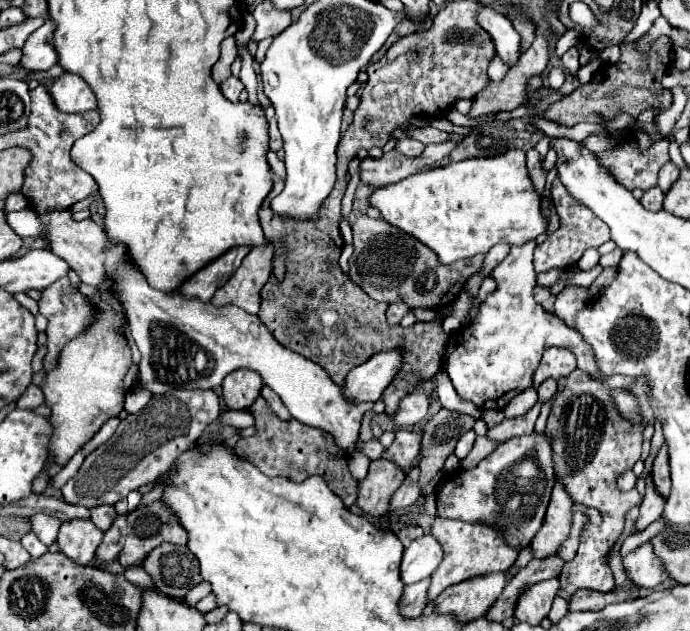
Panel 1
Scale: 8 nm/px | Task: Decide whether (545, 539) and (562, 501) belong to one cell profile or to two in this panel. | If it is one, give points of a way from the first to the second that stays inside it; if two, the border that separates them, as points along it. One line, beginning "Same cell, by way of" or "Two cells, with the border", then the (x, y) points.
Same cell, by way of (562, 524)

